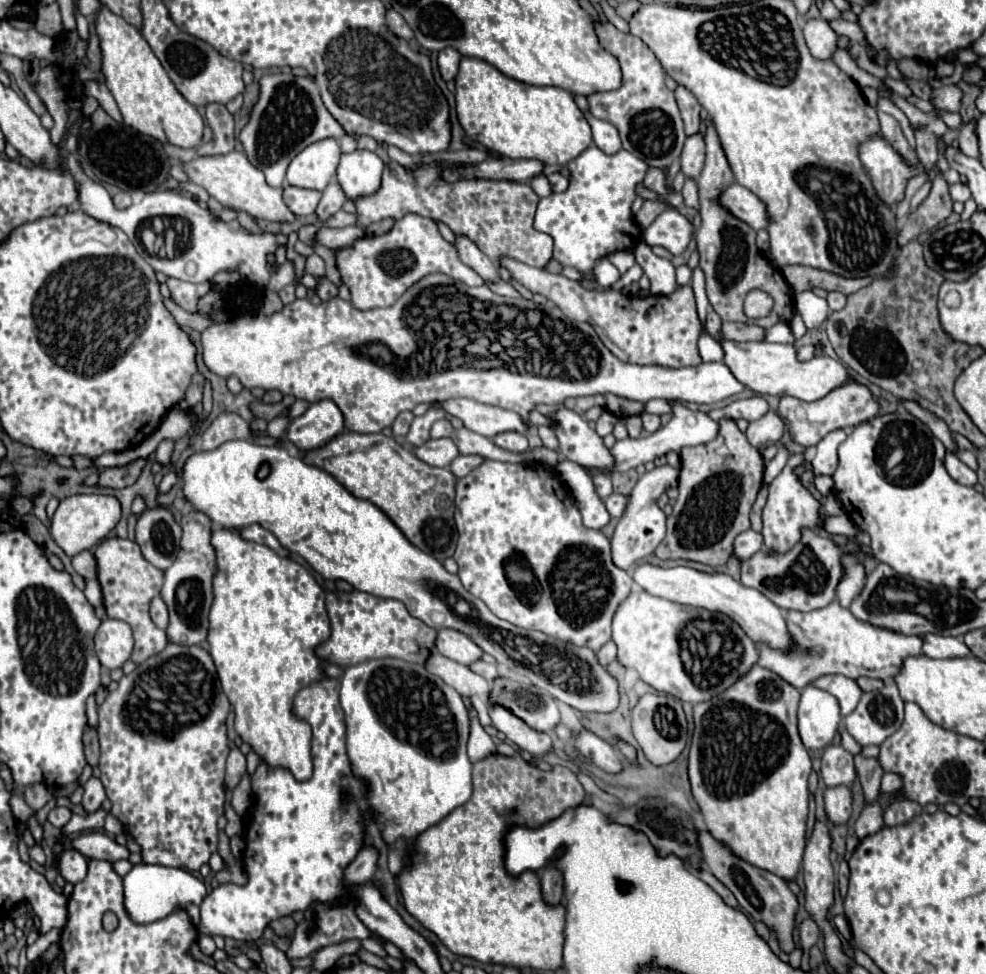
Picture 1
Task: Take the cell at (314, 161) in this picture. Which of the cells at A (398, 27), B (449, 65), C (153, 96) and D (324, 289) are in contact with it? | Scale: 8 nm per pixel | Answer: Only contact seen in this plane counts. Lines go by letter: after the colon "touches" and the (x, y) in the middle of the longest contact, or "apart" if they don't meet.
A: apart
B: apart
C: apart
D: apart

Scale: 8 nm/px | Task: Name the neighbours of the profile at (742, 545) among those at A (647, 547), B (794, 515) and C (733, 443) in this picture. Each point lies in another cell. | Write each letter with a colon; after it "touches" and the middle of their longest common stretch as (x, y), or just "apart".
A: apart
B: touches (763, 540)
C: touches (735, 539)

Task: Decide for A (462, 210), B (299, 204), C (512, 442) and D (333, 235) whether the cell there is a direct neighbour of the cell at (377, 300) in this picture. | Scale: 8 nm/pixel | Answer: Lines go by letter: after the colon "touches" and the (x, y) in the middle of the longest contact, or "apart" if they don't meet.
A: touches (417, 214)
B: apart
C: apart
D: touches (349, 245)

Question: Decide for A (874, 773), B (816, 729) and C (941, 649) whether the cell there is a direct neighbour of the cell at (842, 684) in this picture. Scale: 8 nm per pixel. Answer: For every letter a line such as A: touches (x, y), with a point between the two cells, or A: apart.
A: apart
B: touches (831, 694)
C: apart

